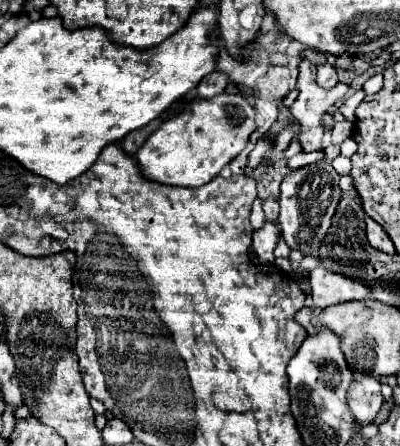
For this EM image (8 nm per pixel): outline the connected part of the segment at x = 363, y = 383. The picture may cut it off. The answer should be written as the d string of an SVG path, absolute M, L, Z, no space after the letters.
M366 376L352 382L348 390L348 406L358 424L370 424L382 406L380 378Z

